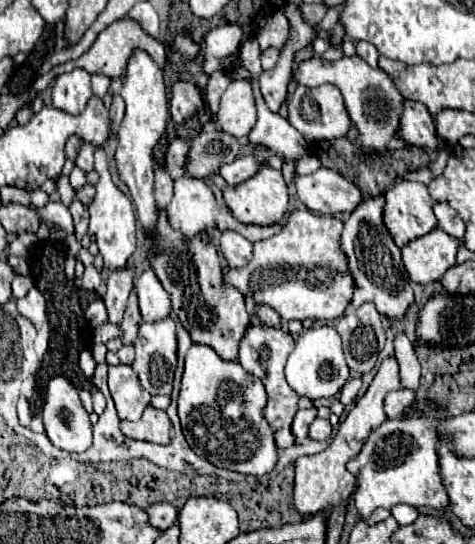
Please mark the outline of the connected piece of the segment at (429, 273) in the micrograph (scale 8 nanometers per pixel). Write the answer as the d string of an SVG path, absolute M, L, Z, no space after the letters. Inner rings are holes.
M440 228L412 240L402 248L402 262L412 282L430 284L444 276L454 264L458 252L458 240L444 234Z

